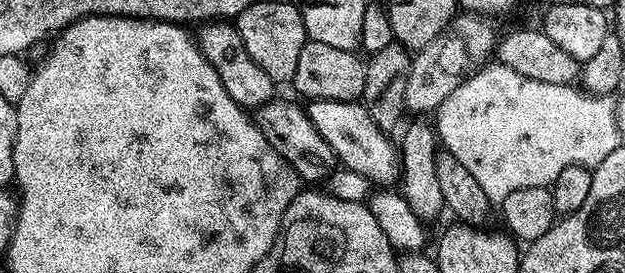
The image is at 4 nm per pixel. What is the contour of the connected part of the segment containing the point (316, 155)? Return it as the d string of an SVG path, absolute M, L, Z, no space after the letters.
M277 96L256 111L255 121L257 127L263 132L263 136L267 136L267 144L271 144L271 148L275 148L275 152L279 152L279 156L283 156L287 164L291 164L297 177L306 183L324 183L334 170L338 169L339 163L331 144L327 144L327 140L323 140L323 136L315 132L315 124L311 124L303 106L284 102L281 96Z

